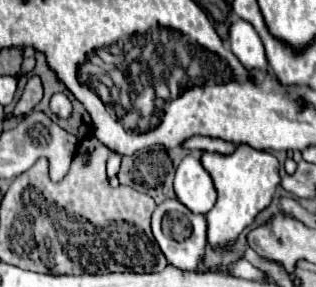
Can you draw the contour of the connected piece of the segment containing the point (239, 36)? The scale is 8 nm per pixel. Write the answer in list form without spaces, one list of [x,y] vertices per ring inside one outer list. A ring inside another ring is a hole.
[[[245,20],[233,22],[229,26],[229,42],[231,42],[233,54],[239,58],[239,62],[247,70],[255,68],[259,72],[267,72],[267,58],[265,58],[263,42],[257,30],[249,22]]]

